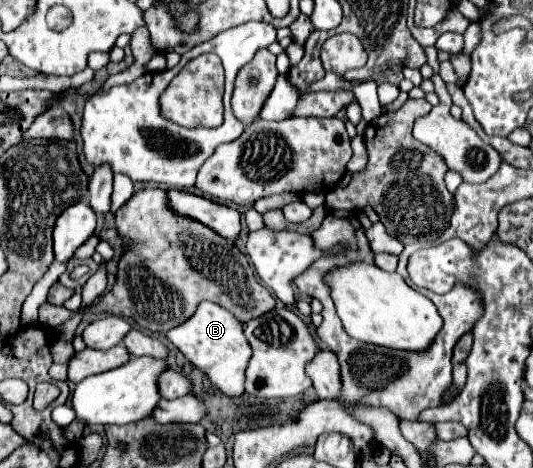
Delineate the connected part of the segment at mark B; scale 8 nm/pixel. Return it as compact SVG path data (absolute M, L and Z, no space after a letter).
M202 302L200 308L196 310L196 314L186 320L186 324L180 324L178 328L172 328L166 332L166 338L204 374L208 376L210 384L224 396L242 396L244 394L244 370L246 370L246 364L252 356L252 350L250 350L250 344L242 332L242 324L224 308L212 304L212 302Z

